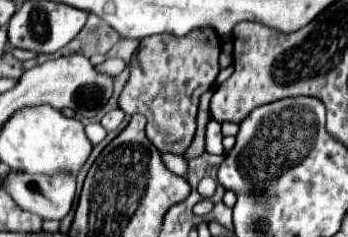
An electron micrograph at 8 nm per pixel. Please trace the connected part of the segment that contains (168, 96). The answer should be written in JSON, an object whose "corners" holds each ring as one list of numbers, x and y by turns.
{"corners":[[196,28,186,36,170,36,170,34,154,34,140,40,138,50,130,60,130,78,118,98,118,108,122,108,128,116,140,112,146,116,146,136,160,152,174,152,184,154,190,146,194,132,196,132,196,112,200,96,212,88,220,68,220,36,214,28]]}

